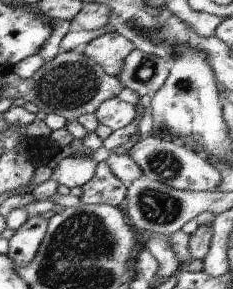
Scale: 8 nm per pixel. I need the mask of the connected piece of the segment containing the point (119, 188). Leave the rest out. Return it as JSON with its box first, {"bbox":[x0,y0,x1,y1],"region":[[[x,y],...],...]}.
{"bbox":[79,161,126,207],"region":[[[107,161],[94,167],[94,176],[80,186],[79,201],[85,205],[107,204],[121,207],[124,203],[126,184],[118,180],[108,168]]]}

